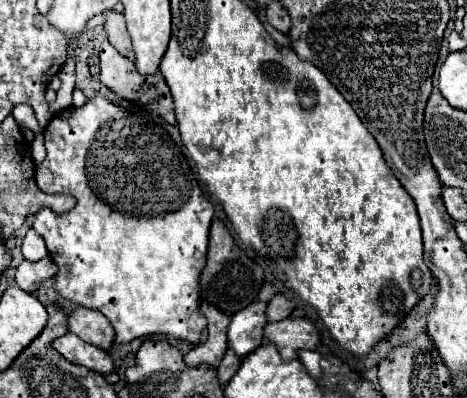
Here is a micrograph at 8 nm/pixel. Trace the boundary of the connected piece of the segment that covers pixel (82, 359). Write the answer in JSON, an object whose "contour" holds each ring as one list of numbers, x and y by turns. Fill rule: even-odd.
{"contour":[[66,333,64,337,58,337,52,347,62,355,66,357,68,361,72,363,78,363,78,365,84,365,96,373,112,373,114,371,114,363,112,363,112,357,110,353,82,341,78,335,74,333]]}

